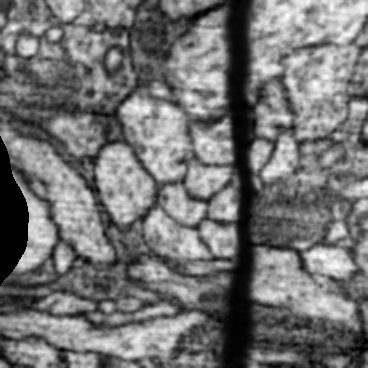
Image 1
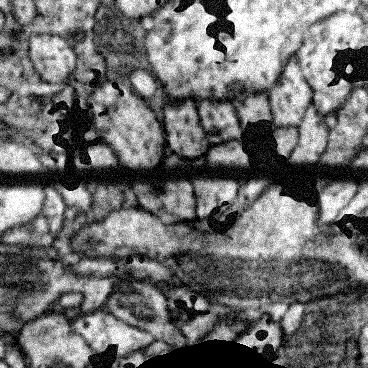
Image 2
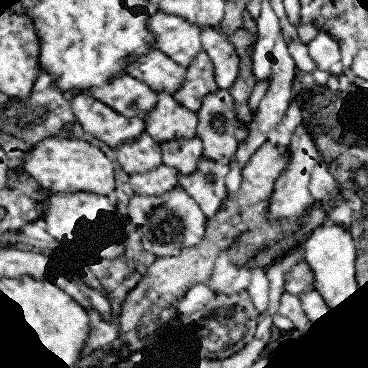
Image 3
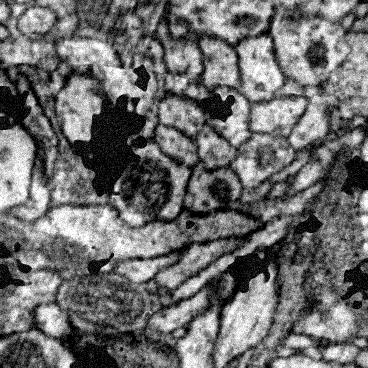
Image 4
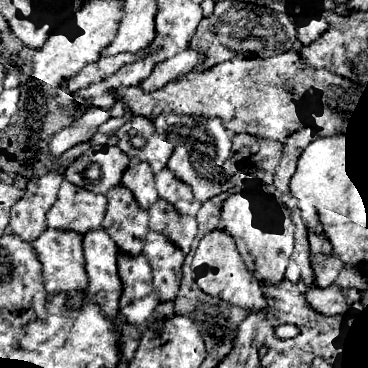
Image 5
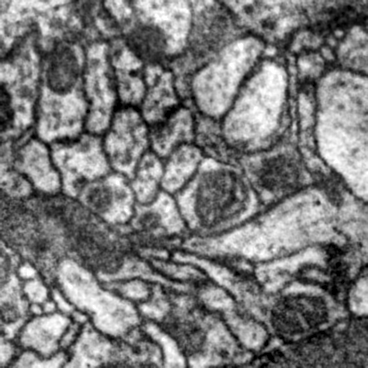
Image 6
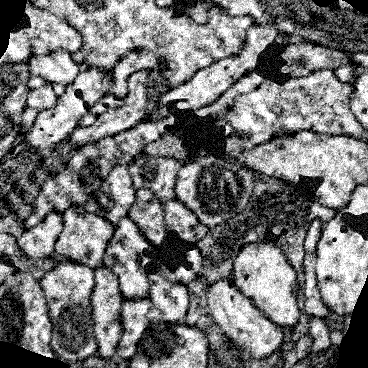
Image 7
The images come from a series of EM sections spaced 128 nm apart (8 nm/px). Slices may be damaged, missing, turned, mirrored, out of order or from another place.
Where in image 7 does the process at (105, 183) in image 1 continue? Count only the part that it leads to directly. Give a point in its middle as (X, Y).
(261, 271)

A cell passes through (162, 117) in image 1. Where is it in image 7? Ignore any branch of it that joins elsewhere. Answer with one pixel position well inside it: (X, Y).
(246, 325)

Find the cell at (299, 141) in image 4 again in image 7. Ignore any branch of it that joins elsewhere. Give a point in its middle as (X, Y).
(38, 242)

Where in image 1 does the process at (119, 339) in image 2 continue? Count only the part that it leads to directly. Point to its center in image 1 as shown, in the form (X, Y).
(85, 367)

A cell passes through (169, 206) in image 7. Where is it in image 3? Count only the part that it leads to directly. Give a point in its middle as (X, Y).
(162, 180)

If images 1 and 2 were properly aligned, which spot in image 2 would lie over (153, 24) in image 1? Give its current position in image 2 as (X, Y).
(109, 24)

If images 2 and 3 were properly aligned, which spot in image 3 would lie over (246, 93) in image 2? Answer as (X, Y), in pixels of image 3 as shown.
(147, 69)

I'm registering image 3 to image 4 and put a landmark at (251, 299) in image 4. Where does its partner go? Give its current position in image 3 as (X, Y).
(312, 216)

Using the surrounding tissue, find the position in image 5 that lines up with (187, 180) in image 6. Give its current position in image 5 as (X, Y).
(178, 188)

